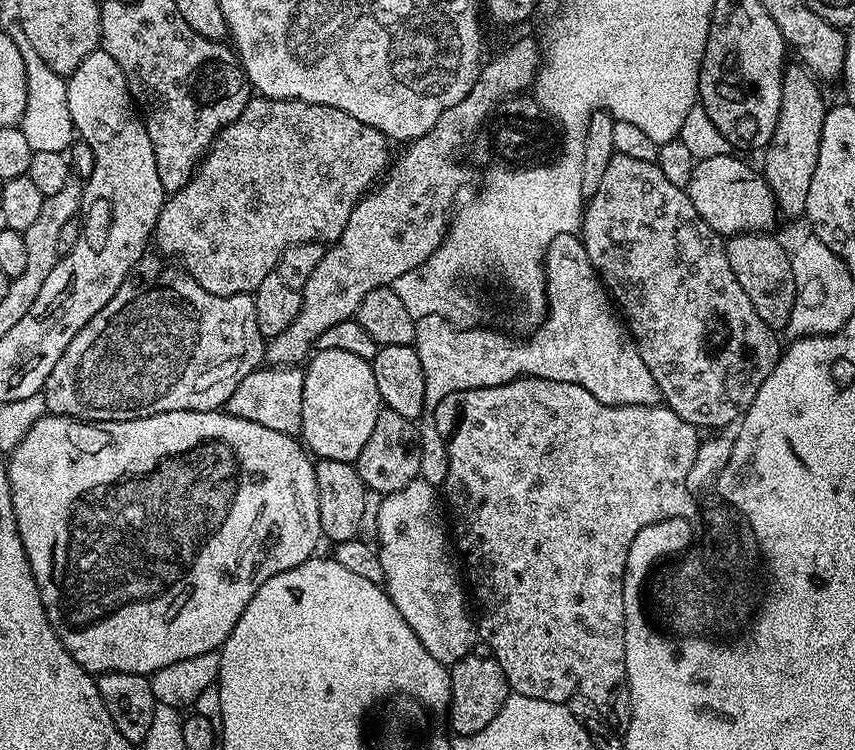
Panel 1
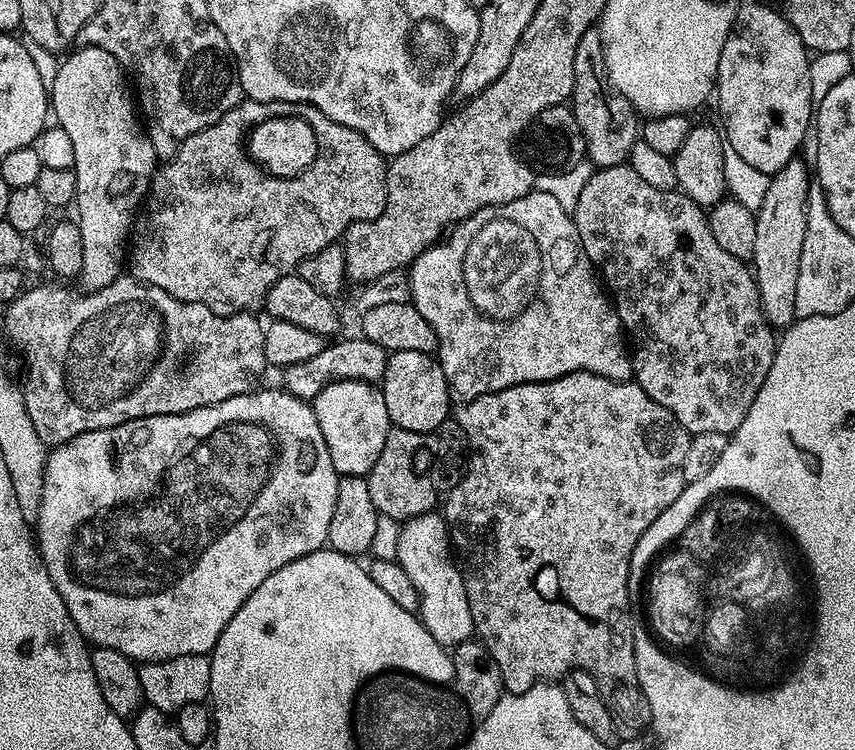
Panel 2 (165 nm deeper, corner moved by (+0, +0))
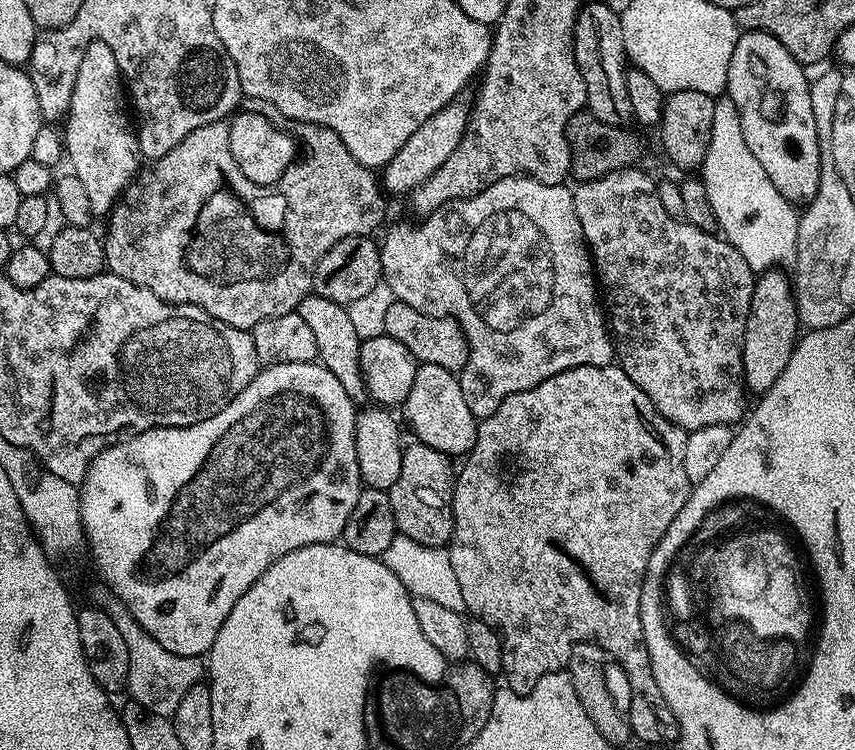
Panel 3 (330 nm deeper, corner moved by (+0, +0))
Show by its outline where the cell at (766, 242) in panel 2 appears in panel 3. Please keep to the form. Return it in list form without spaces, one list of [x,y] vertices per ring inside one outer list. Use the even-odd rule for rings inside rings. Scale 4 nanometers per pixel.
[[[769,270],[759,273],[756,278],[742,346],[744,387],[749,393],[763,394],[778,382],[778,374],[786,370],[786,362],[790,362],[790,354],[794,354],[794,346],[802,332],[794,284],[786,273]]]

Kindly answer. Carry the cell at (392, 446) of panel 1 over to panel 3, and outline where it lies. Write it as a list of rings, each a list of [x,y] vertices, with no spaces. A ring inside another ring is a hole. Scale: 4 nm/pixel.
[[[419,442],[407,445],[402,454],[402,470],[398,482],[388,489],[390,506],[394,506],[397,533],[422,542],[431,548],[445,547],[452,538],[453,461],[446,454]]]

